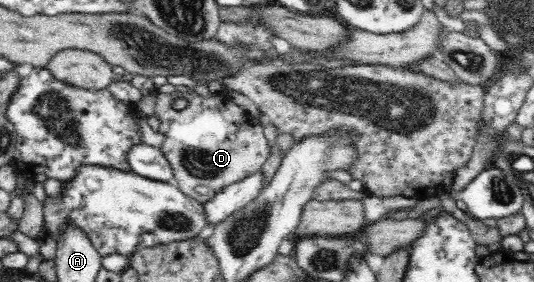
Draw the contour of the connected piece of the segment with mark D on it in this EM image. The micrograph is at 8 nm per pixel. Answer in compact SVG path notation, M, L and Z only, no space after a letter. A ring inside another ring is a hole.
M178 88L169 95L154 93L157 98L154 116L160 121L159 133L165 136L160 149L169 160L173 168L174 184L182 193L205 204L214 199L228 185L262 169L269 155L269 141L263 133L262 122L255 116L246 114L243 109L232 103L230 98L224 94L203 98L197 93L189 94L182 88ZM177 99L185 99L187 107L179 111L173 109L173 103Z

